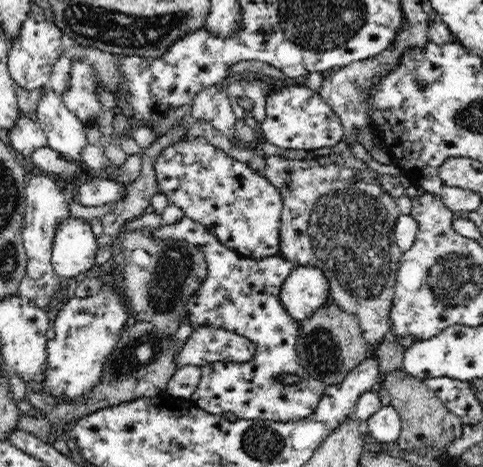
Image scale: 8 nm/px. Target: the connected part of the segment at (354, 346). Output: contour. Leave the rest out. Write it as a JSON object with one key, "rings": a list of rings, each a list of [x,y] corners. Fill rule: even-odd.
{"rings":[[[327,303],[306,320],[300,321],[296,344],[299,363],[311,377],[325,385],[340,384],[355,366],[368,358],[368,341],[360,328],[356,316],[349,315],[336,304]]]}

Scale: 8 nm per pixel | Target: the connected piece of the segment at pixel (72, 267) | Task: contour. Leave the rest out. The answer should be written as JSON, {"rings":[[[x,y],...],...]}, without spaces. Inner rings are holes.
{"rings":[[[68,218],[59,224],[56,240],[52,246],[52,266],[62,278],[74,278],[79,274],[88,274],[94,266],[94,254],[98,254],[97,236],[90,229],[90,223],[82,218]]]}

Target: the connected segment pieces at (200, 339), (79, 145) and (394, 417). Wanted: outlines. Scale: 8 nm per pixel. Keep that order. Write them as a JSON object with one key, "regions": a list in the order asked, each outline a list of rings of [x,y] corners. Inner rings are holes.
{"regions":[[[[200,325],[192,331],[187,341],[182,344],[180,352],[174,358],[174,363],[178,365],[178,368],[182,365],[193,364],[200,369],[208,369],[211,362],[216,361],[248,362],[254,358],[254,352],[256,352],[256,345],[245,336],[210,325]]],[[[50,86],[40,94],[34,119],[47,136],[47,146],[66,160],[83,165],[82,150],[87,144],[85,126],[66,108],[62,97],[54,94]]],[[[391,405],[380,408],[365,420],[363,426],[380,443],[396,441],[402,428],[398,411]]]]}

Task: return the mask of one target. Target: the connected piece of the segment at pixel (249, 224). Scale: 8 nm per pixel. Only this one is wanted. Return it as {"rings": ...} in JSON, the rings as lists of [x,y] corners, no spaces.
{"rings":[[[186,139],[166,147],[154,162],[154,171],[160,194],[166,195],[171,204],[180,207],[188,219],[206,227],[221,244],[248,259],[260,260],[280,256],[282,196],[276,186],[268,181],[268,177],[264,177],[263,171],[252,170],[252,164],[249,164],[248,160],[236,160],[232,151],[224,152],[216,148],[216,144],[209,144],[208,140]]]}

